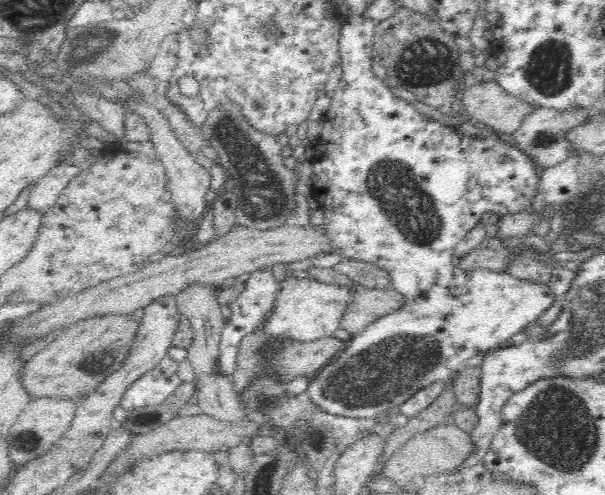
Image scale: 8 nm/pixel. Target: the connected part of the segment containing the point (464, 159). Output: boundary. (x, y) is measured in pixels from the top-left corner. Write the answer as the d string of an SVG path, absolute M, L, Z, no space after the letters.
M352 16L345 18L342 24L339 54L344 75L340 79L339 86L334 90L334 95L331 96L330 109L324 114L324 127L318 141L314 144L316 156L311 160L314 184L310 195L320 204L320 208L323 209L323 227L324 231L328 233L332 245L334 245L334 253L341 254L348 259L371 262L378 266L378 268L384 269L388 273L388 279L391 280L390 288L396 289L404 295L407 306L404 306L401 311L397 311L392 315L387 315L374 320L374 322L370 322L362 332L353 334L352 338L346 342L346 348L338 356L330 360L324 368L320 368L316 378L312 378L309 381L306 394L317 407L327 413L350 418L370 419L376 417L376 414L379 412L398 408L403 402L412 398L421 388L426 388L438 381L446 382L452 374L458 372L466 365L468 358L496 349L508 338L512 338L514 334L524 331L526 326L536 322L554 304L554 301L559 298L552 292L549 285L542 285L528 281L528 279L520 279L510 275L510 273L504 273L504 271L487 270L484 274L470 273L462 270L453 258L455 246L466 238L466 234L472 228L483 222L482 215L486 214L486 212L493 212L500 218L504 214L532 210L532 198L536 194L538 180L541 178L540 171L537 171L532 157L526 155L518 147L514 147L509 139L496 139L492 136L481 138L475 135L460 134L457 128L442 125L440 122L428 118L428 116L416 110L414 104L394 96L391 88L386 86L372 71L376 21L366 16Z

